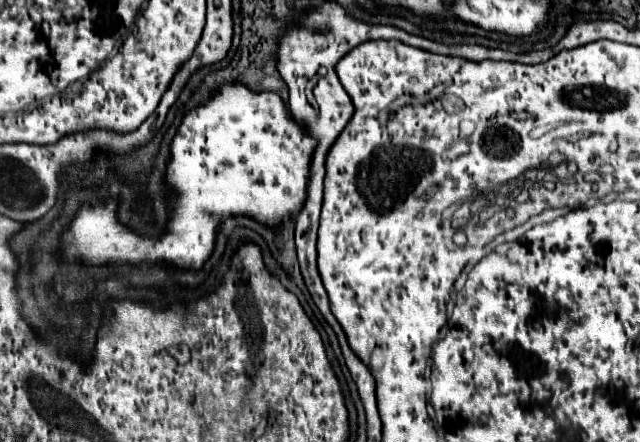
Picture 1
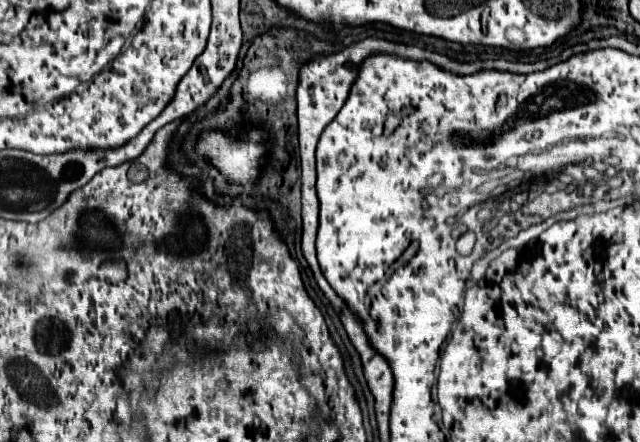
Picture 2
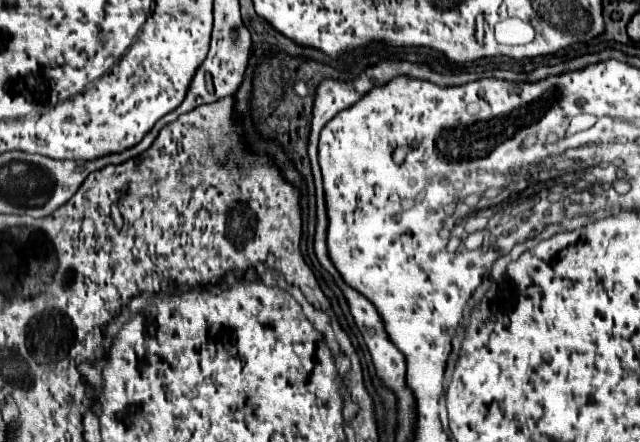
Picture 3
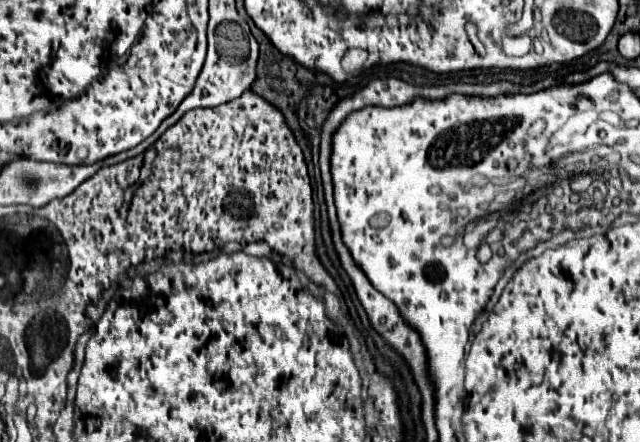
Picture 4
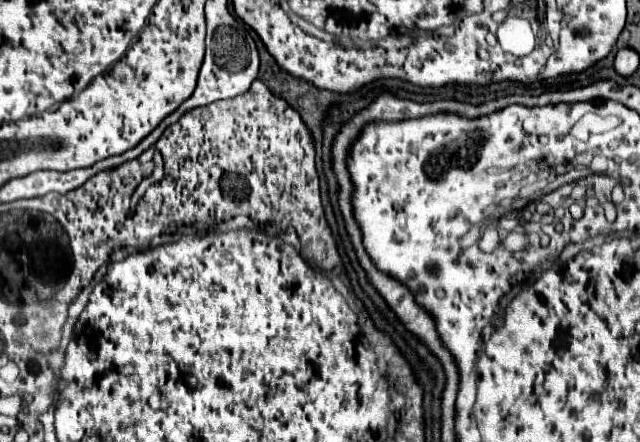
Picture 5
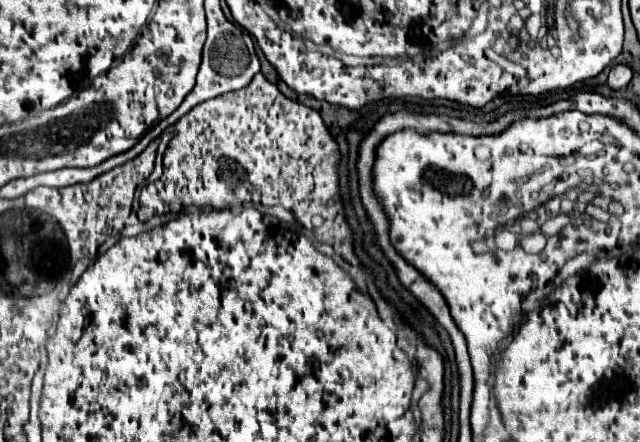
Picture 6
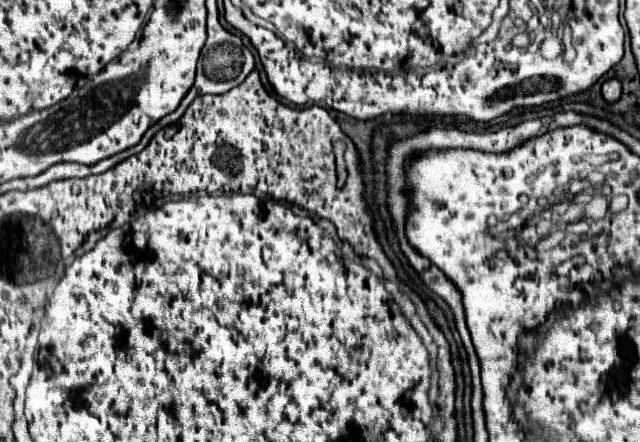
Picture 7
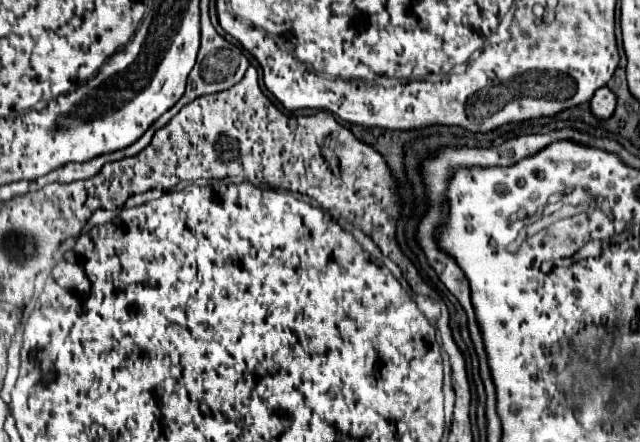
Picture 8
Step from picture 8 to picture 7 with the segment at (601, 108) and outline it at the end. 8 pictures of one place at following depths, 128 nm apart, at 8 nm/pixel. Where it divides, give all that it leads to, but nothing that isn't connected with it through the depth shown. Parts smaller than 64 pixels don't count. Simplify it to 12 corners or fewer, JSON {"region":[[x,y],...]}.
{"region":[[606,80],[602,84],[602,98],[616,102],[622,88],[618,80]]}

